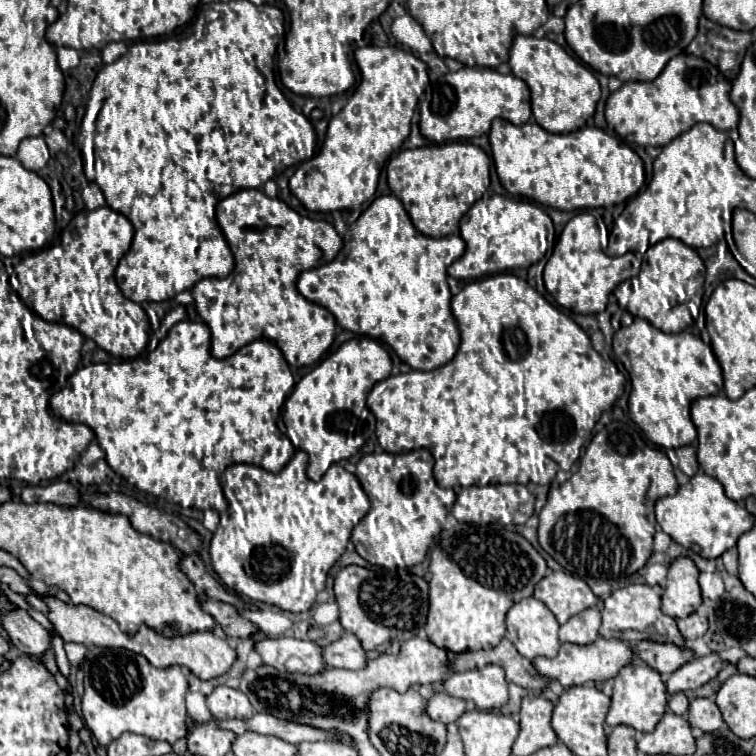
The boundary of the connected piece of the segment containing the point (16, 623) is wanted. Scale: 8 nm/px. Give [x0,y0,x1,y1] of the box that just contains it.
[3,606,51,658]

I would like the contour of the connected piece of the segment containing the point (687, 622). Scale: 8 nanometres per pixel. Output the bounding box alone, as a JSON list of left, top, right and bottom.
[677,612,707,640]

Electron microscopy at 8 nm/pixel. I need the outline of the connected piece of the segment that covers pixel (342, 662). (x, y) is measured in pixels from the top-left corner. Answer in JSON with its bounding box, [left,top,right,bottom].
[321,632,367,670]

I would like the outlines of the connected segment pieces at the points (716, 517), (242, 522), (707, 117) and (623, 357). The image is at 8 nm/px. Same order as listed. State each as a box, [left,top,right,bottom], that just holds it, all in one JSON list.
[[655,470,755,560],[209,450,369,612],[605,54,739,146],[612,318,723,450]]

